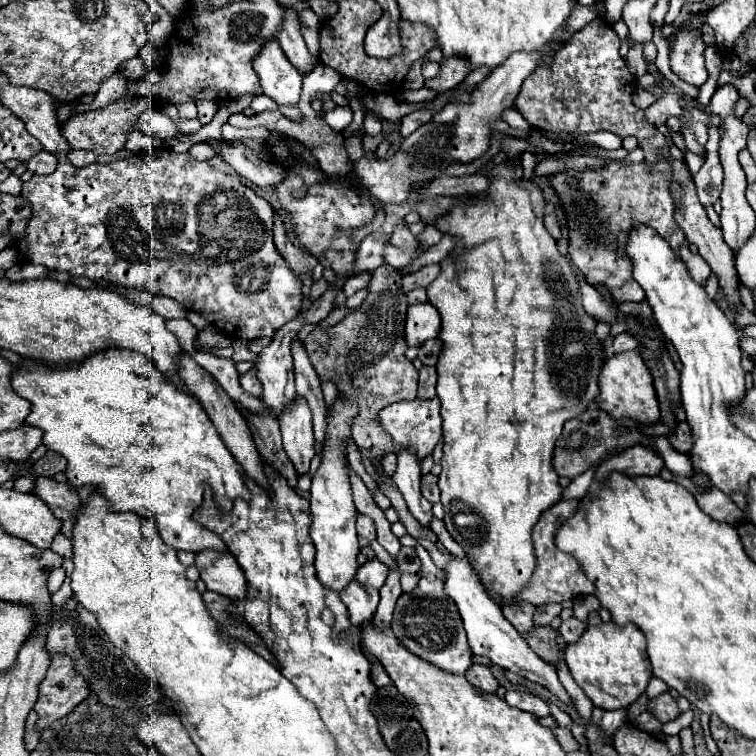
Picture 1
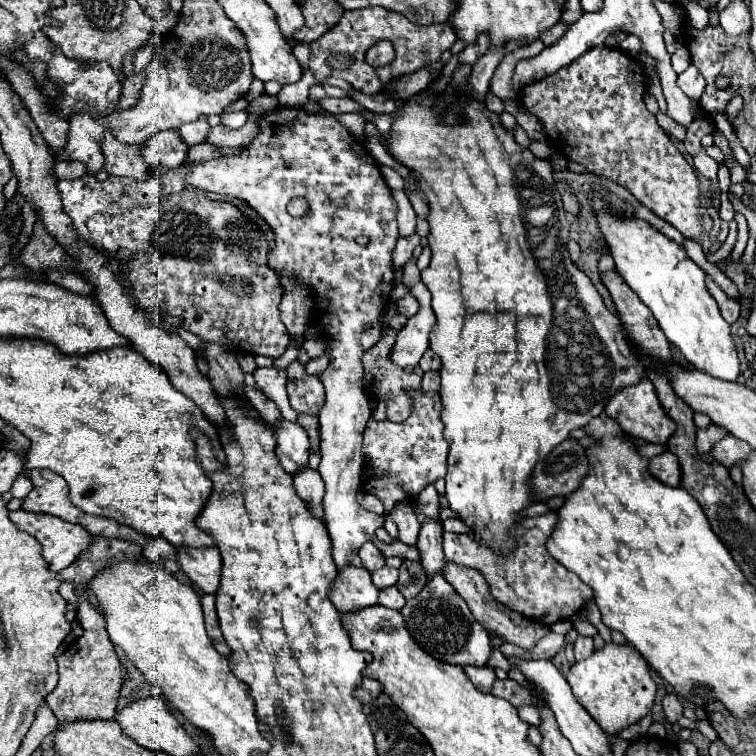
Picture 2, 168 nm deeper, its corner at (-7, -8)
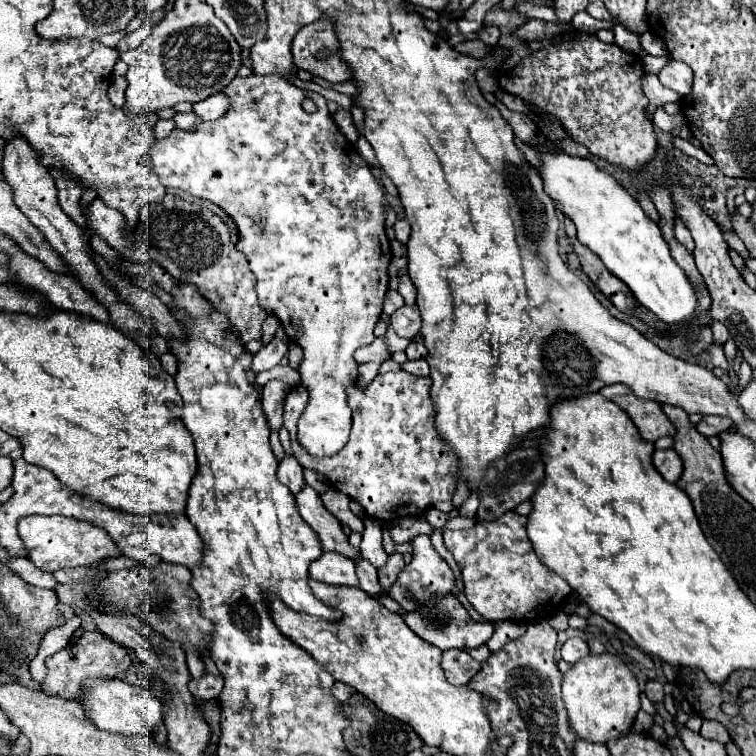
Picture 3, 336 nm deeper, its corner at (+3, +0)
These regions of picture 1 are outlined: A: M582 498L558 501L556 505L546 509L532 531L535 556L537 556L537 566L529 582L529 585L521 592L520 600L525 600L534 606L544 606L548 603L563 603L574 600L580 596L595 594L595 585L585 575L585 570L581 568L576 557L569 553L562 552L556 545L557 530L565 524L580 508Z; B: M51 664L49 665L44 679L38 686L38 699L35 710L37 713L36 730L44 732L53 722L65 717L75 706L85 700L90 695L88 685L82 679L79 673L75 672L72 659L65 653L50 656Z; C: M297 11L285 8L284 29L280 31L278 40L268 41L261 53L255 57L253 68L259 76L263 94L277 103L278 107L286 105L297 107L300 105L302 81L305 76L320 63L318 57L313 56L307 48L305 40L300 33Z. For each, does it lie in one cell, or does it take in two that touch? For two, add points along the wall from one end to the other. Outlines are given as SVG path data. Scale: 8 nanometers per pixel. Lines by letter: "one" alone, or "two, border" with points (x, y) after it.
A: one
B: one
C: two, border (277, 40), (281, 51), (289, 63), (303, 77)

